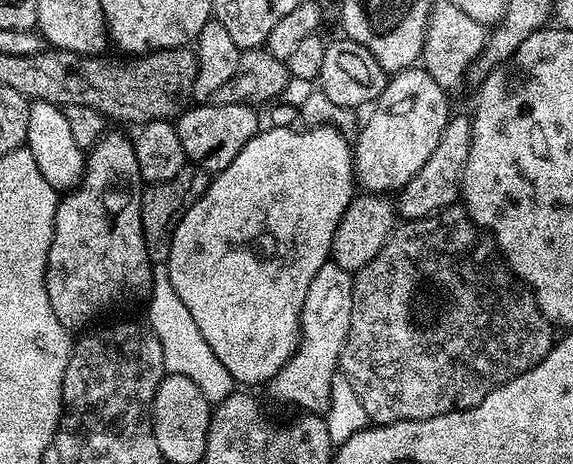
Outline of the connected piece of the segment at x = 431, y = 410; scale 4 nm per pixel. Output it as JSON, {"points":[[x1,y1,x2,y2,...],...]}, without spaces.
{"points":[[457,202,450,207,444,208,441,212,435,212,433,216,423,216,417,220,404,220,399,226,392,229,392,236,362,266,360,271,355,273,352,281,352,317,350,318,350,330,346,342,342,346,342,354,338,361,339,371,346,377,350,386,354,388,354,394,358,396,359,402,366,410,369,421,373,425,393,424,403,420,425,420,434,418,442,414,451,412,465,412,467,408,478,406,486,394,490,394,498,386,518,378,526,370,538,366,542,358,551,350,554,343,554,325,545,318,534,294,527,286,513,274,509,268,504,256,496,247,495,240,489,232,478,227,472,219,469,218,468,212,464,209,463,203]]}

